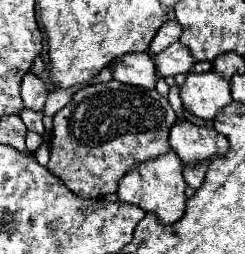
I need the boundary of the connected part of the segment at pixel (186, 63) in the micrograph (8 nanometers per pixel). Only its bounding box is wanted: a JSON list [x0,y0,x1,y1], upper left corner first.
[152,43,194,77]

